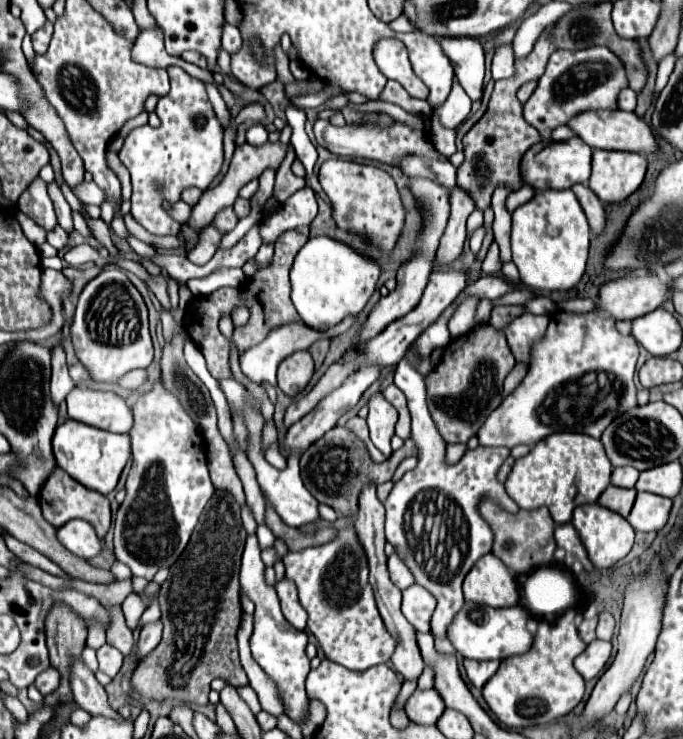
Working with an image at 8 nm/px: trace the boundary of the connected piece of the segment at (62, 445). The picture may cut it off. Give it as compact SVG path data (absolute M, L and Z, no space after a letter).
M67 419L63 425L55 429L53 435L53 455L57 465L69 473L81 485L99 491L103 495L111 493L125 469L127 461L131 459L131 441L129 435L117 435L111 431L101 431L97 427L89 427L81 421Z

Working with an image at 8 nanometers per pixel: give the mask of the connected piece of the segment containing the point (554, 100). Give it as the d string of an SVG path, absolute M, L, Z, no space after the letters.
M607 47L555 51L549 57L547 69L539 79L539 89L535 89L529 101L523 105L523 117L541 133L543 141L549 143L553 127L565 125L571 115L577 115L587 109L617 109L615 99L621 87L627 87L625 69Z

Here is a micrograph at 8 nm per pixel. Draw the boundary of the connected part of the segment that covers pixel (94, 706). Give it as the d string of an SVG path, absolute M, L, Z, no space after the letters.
M81 659L73 661L71 667L73 675L71 675L71 689L73 689L73 699L75 703L85 709L89 715L101 715L107 719L115 719L121 721L123 717L119 715L119 711L115 711L109 701L107 701L107 693L105 689L99 685L99 681L95 679L95 675L83 665Z

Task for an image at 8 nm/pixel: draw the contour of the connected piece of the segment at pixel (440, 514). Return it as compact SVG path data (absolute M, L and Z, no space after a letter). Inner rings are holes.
M403 357L395 371L395 385L405 393L407 405L413 419L411 437L419 447L419 463L415 469L407 471L393 487L385 499L387 521L385 535L387 541L395 547L397 555L411 569L415 583L425 587L437 599L437 609L431 619L431 631L437 639L447 639L447 627L461 611L465 603L461 583L469 569L491 551L493 533L489 525L477 513L477 503L483 495L495 499L505 511L517 513L517 503L507 495L505 485L497 479L497 471L503 461L509 457L505 447L477 447L467 451L459 463L445 465L446 443L437 433L435 423L427 409L427 387L425 377L415 369L415 365ZM419 509L423 513L421 533L415 533L411 527L411 515Z

